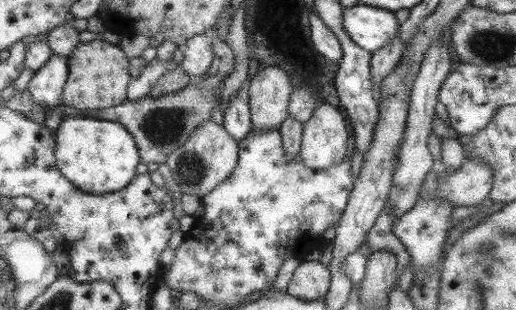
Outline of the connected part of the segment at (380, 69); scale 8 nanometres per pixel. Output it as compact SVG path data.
M400 34L390 44L386 44L384 48L373 52L371 74L377 91L383 86L383 81L395 72L405 52L404 42L402 42Z

